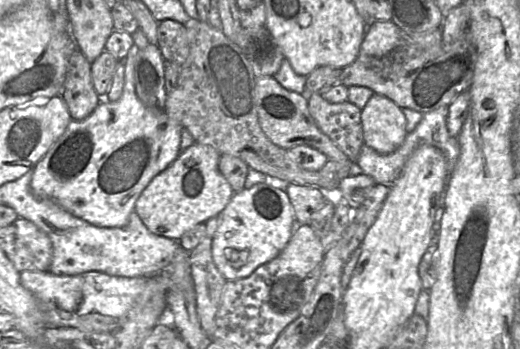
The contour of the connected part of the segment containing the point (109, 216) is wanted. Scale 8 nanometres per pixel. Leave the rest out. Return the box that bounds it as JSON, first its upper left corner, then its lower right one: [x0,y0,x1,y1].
[30,46,181,227]

